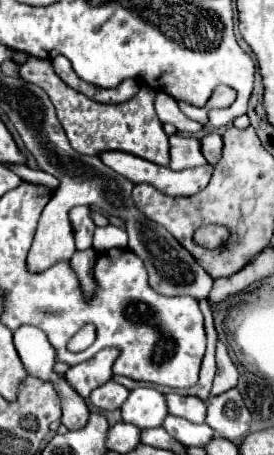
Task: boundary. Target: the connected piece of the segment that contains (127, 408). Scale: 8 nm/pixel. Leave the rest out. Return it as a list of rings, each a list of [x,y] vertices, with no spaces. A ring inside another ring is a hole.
[[[139,387],[131,391],[129,399],[121,407],[121,413],[125,423],[133,423],[139,429],[161,427],[165,417],[169,415],[165,395],[151,387]]]

